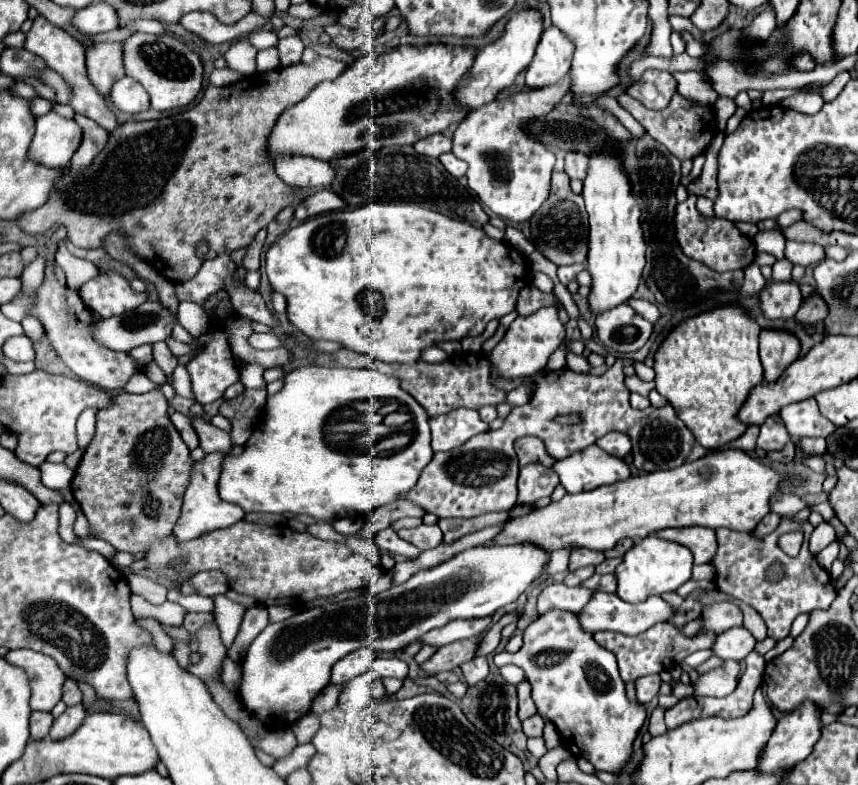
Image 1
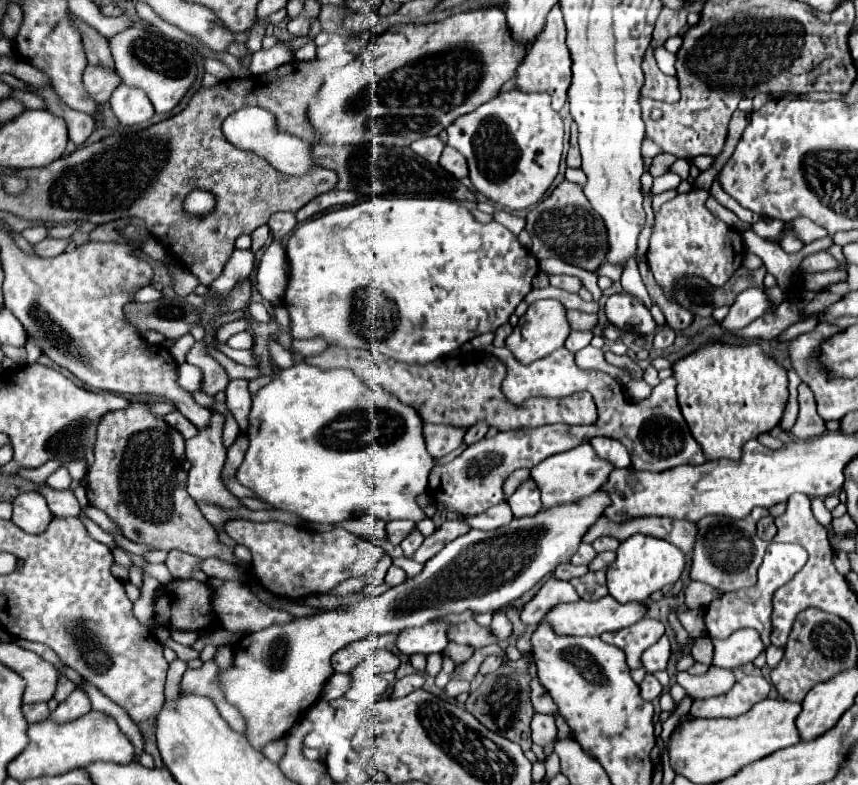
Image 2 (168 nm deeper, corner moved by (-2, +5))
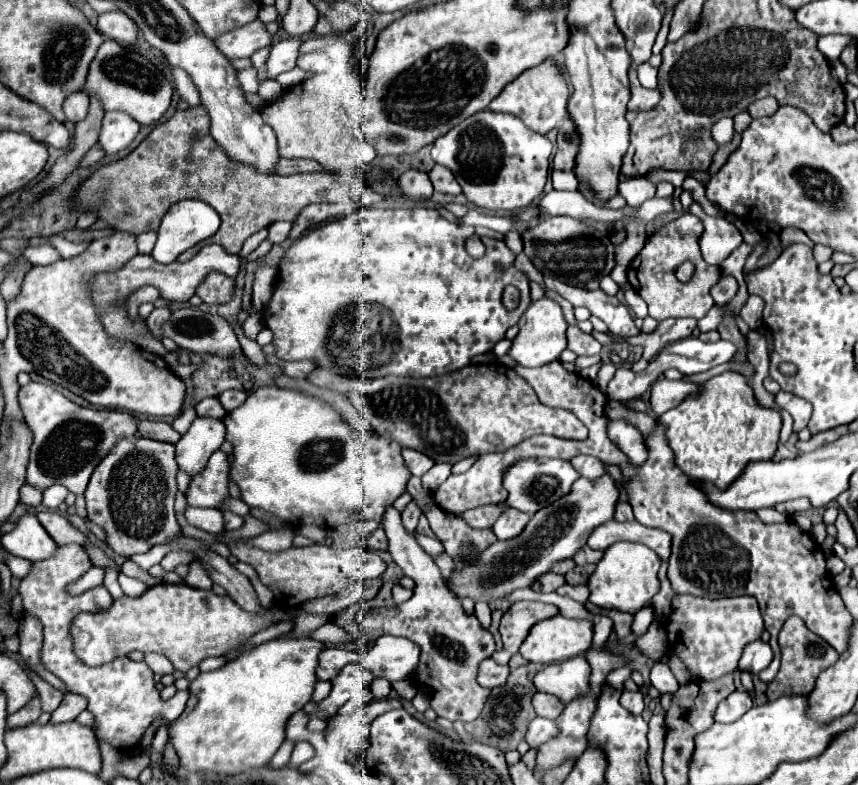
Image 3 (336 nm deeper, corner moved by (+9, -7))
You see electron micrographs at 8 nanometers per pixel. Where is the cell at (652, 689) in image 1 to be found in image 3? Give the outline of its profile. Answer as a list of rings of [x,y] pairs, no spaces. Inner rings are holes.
[[[624,690],[622,698],[620,698],[620,704],[632,714],[642,714],[642,710],[644,710],[644,694],[642,692]]]

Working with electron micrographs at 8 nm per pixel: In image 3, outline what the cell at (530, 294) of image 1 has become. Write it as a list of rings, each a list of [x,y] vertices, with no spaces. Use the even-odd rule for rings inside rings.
[[[568,326],[566,334],[568,334],[568,348],[572,352],[576,352],[578,356],[582,356],[582,354],[590,356],[590,354],[598,354],[602,350],[602,344],[592,334],[582,332],[578,326]]]

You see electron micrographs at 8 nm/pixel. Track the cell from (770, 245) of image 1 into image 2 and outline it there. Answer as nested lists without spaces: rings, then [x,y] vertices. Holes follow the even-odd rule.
[[[797,218],[797,220],[791,220],[791,226],[793,226],[793,232],[805,242],[813,242],[817,238],[823,238],[827,236],[827,230],[821,228],[821,226],[815,226],[815,222],[811,222],[809,218]]]

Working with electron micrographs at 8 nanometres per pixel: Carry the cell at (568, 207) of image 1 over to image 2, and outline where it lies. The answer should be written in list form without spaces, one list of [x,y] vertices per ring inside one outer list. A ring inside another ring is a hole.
[[[565,180],[545,200],[535,204],[527,214],[527,232],[533,240],[531,254],[537,260],[561,258],[563,262],[589,272],[597,272],[599,266],[607,262],[607,228],[603,218],[591,208],[579,184]]]

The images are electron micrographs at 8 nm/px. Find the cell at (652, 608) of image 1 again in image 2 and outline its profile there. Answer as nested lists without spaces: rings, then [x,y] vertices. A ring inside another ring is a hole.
[[[605,596],[601,600],[595,600],[595,602],[577,600],[577,602],[557,604],[557,608],[555,610],[551,608],[551,612],[547,612],[547,616],[543,620],[549,622],[551,628],[555,628],[555,632],[561,636],[601,636],[603,632],[627,628],[627,626],[639,622],[641,616],[643,616],[643,606],[639,602],[619,604],[615,598]]]

